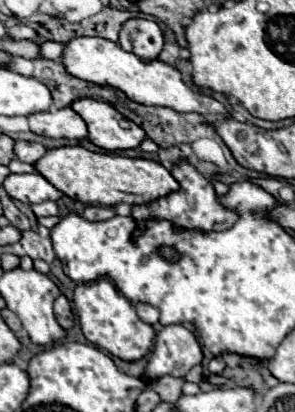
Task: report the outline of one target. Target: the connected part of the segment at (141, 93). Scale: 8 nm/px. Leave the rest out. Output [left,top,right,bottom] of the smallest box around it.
[60,37,230,115]

